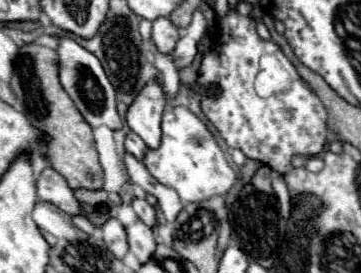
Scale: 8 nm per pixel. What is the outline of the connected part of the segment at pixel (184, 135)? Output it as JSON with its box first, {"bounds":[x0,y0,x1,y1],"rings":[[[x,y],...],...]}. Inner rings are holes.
{"bounds":[142,107,236,205],"rings":[[[174,107],[164,113],[162,143],[158,149],[146,149],[142,163],[156,181],[174,189],[184,205],[192,201],[206,201],[214,195],[224,195],[236,181],[236,173],[224,159],[214,135],[186,107]]]}

